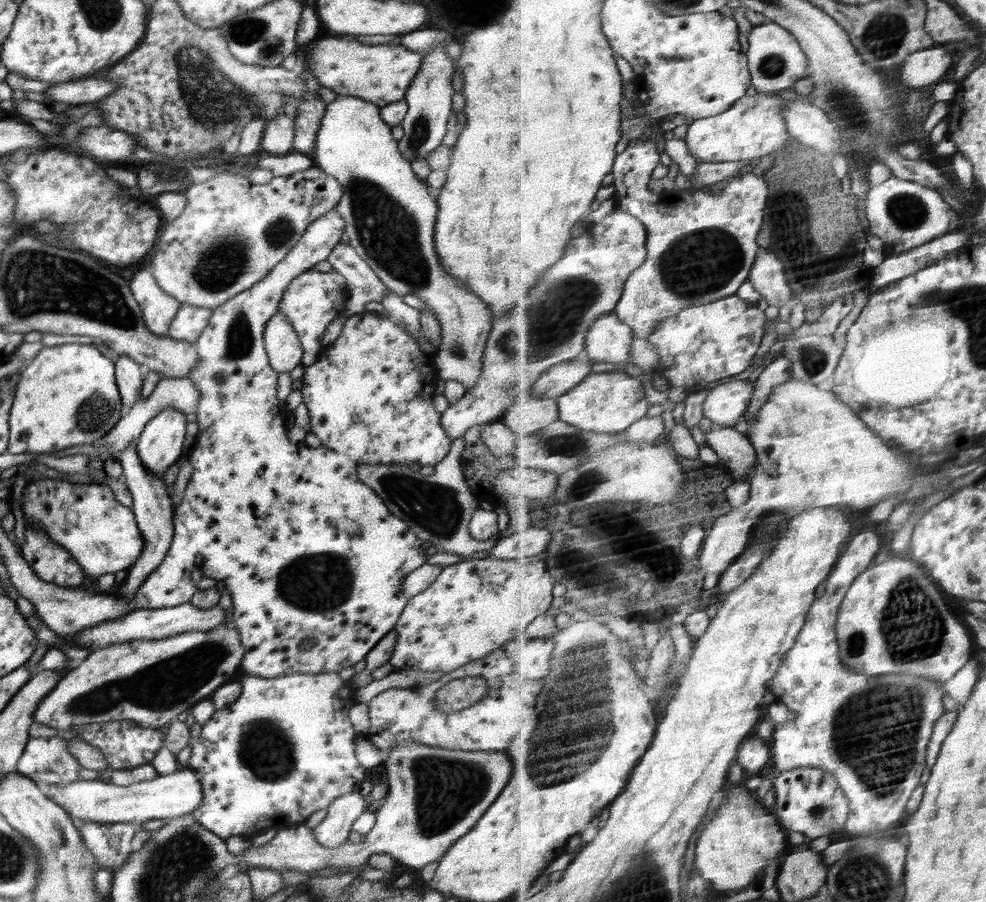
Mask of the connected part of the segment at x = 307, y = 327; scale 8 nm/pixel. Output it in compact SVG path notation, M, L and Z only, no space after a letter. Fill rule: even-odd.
M308 270L294 278L286 287L279 307L291 322L301 348L304 350L301 359L303 367L311 366L320 356L319 352L323 349L321 340L326 327L338 317L340 311L344 311L346 297L346 280L336 271L316 272L316 270Z

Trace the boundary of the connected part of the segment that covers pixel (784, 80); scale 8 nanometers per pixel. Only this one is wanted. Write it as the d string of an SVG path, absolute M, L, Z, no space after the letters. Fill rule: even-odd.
M770 21L753 28L749 37L750 70L753 84L758 92L780 92L792 88L802 77L807 77L810 57L802 48L801 42L793 31L777 22Z

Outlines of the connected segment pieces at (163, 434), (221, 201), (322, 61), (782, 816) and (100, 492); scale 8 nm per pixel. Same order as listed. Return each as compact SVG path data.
M166 407L146 423L136 449L148 471L163 475L184 454L186 415L180 409Z
M312 166L288 176L274 177L268 183L254 184L242 175L231 172L218 173L202 183L191 183L183 191L186 207L179 217L164 222L154 250L150 254L152 275L158 286L191 306L214 308L231 300L234 295L250 288L282 261L292 246L296 245L306 227L326 211L336 207L342 197L342 186L324 170Z
M322 34L322 37L308 42L303 66L314 73L320 86L333 89L337 95L360 97L382 108L403 98L422 62L422 53L410 51L402 45L364 46L358 42L346 42L344 38Z
M812 766L788 770L774 780L774 788L777 794L774 814L786 830L800 832L809 841L830 836L846 828L846 822L851 814L851 803L832 772Z
M50 473L39 481L28 482L23 488L21 509L26 522L24 545L20 548L24 560L40 581L60 588L83 588L97 577L128 570L144 550L144 537L132 510L122 506L108 486L97 482L70 483L68 479L61 480Z

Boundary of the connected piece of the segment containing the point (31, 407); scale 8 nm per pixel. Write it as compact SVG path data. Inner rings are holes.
M44 345L25 367L9 412L8 454L87 449L110 432L125 411L115 382L115 364L92 345Z

